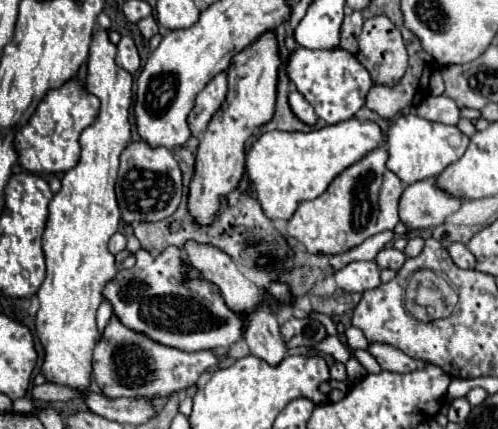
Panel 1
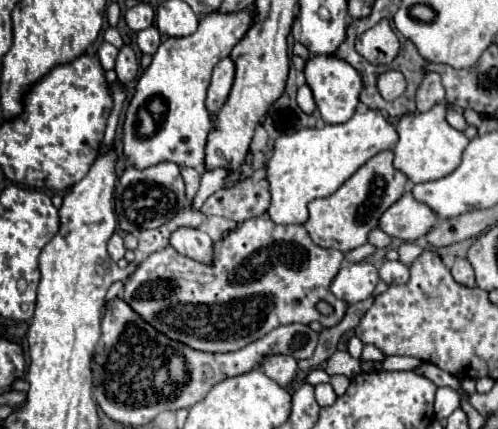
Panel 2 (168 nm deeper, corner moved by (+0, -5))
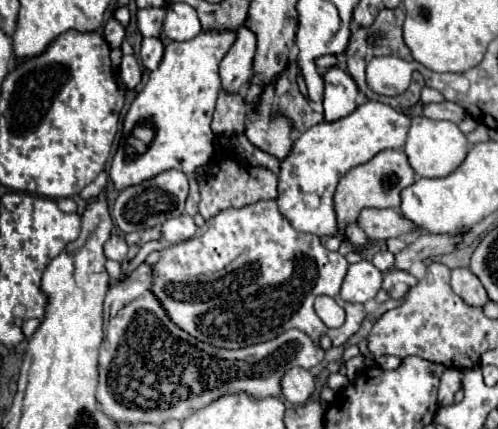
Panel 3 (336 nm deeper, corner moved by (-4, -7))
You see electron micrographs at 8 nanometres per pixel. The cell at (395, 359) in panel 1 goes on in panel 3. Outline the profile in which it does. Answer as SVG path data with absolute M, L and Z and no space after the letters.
M446 369L444 371L444 401L440 401L442 407L452 405L452 399L456 395L456 391L464 389L464 373L460 373L458 369Z

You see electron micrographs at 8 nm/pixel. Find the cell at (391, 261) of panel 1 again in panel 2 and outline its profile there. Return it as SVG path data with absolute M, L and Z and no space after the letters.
M384 261L378 273L380 273L380 279L388 285L402 285L410 277L410 269L400 261Z

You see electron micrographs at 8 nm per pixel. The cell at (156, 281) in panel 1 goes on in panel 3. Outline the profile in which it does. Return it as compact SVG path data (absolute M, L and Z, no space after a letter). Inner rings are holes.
M260 201L242 209L228 209L208 221L208 231L188 239L184 243L172 245L160 253L158 263L152 267L150 291L156 295L170 321L182 331L190 333L202 343L224 349L240 349L254 343L270 341L288 329L300 329L312 337L314 343L320 335L328 335L334 345L342 345L360 329L366 317L364 305L346 303L340 299L340 285L348 271L348 261L340 253L332 253L322 247L318 235L300 233L280 215L274 201ZM318 295L328 295L338 299L338 305L346 311L346 321L338 329L328 329L314 311L314 299Z

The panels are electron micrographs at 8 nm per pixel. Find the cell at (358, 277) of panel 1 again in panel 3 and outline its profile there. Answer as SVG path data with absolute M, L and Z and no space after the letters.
M366 259L348 267L340 297L350 303L366 303L376 297L382 287L382 273Z

